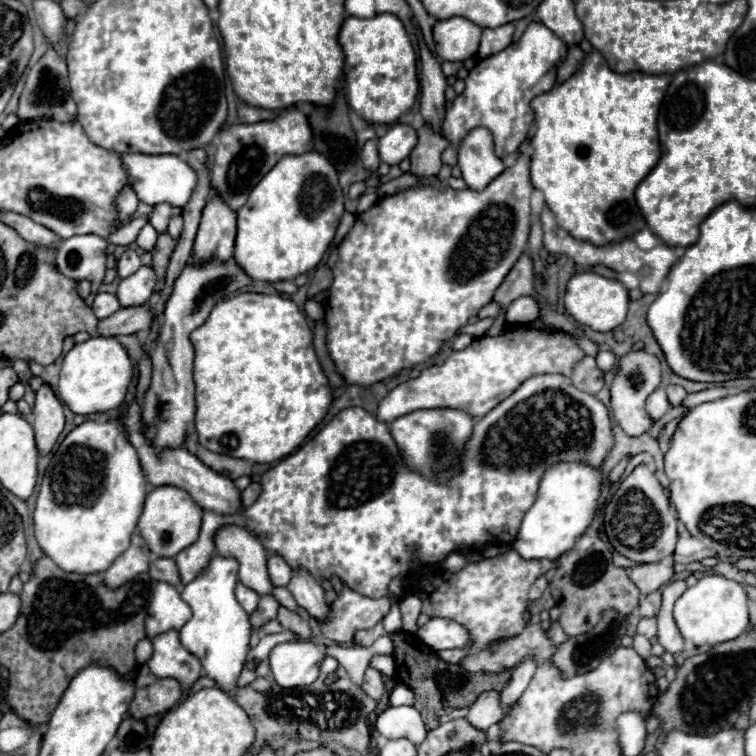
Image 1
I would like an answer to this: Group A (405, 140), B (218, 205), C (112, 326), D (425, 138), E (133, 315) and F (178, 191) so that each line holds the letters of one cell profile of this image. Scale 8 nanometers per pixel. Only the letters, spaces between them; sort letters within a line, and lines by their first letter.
A
B
C E
D
F

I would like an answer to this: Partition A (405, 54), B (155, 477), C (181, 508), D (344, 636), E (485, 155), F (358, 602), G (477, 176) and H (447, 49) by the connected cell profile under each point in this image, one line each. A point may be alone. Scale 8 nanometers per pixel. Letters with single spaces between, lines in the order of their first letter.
A
B
C
D F
E G
H

